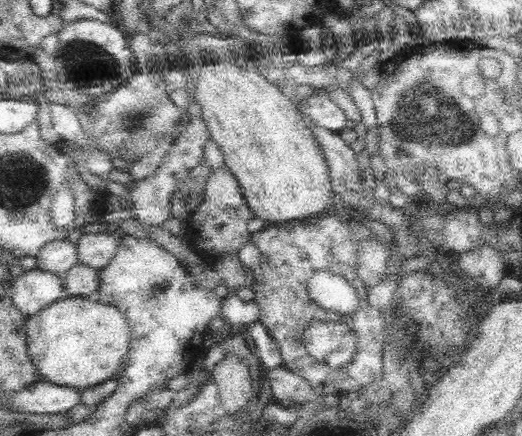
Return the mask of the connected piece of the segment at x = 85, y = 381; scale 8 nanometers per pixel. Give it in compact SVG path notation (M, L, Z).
M68 296L66 299L55 301L33 316L28 316L25 330L28 354L41 379L77 390L94 387L103 381L118 378L132 340L131 329L124 313L110 304L91 297Z

